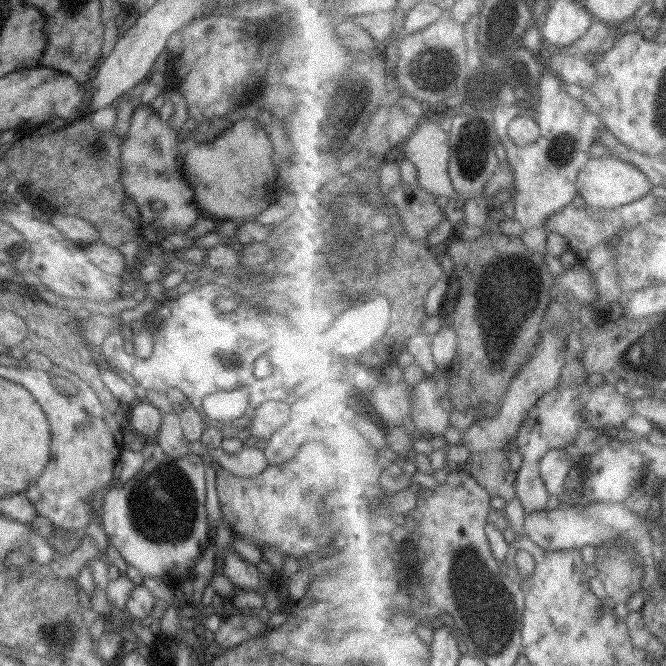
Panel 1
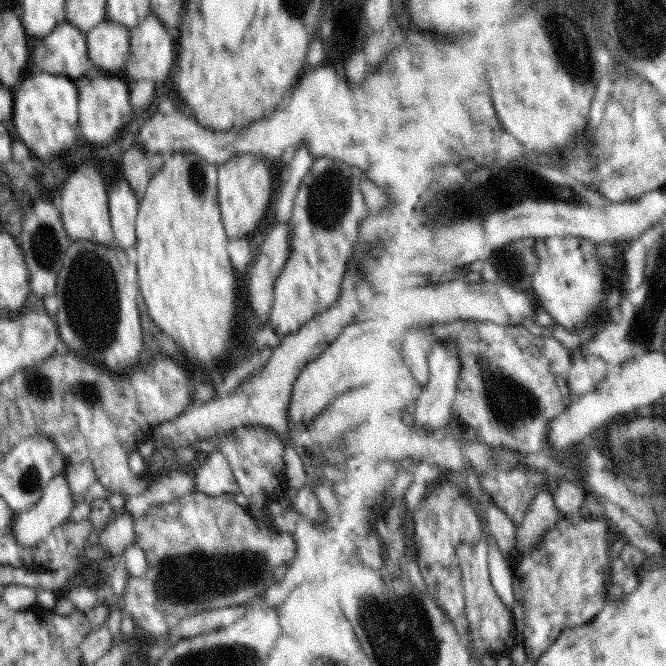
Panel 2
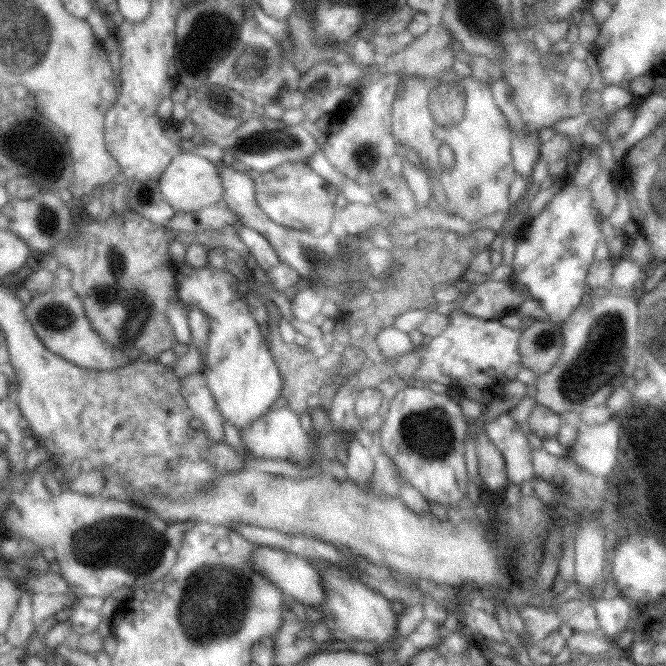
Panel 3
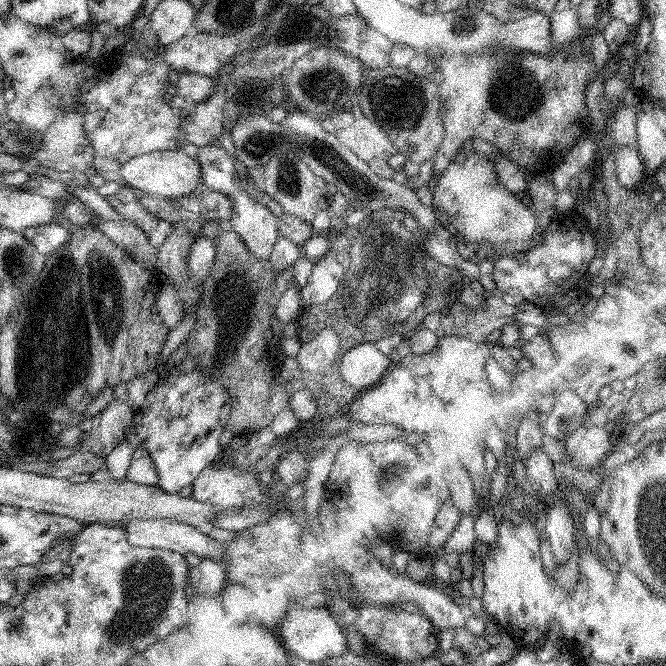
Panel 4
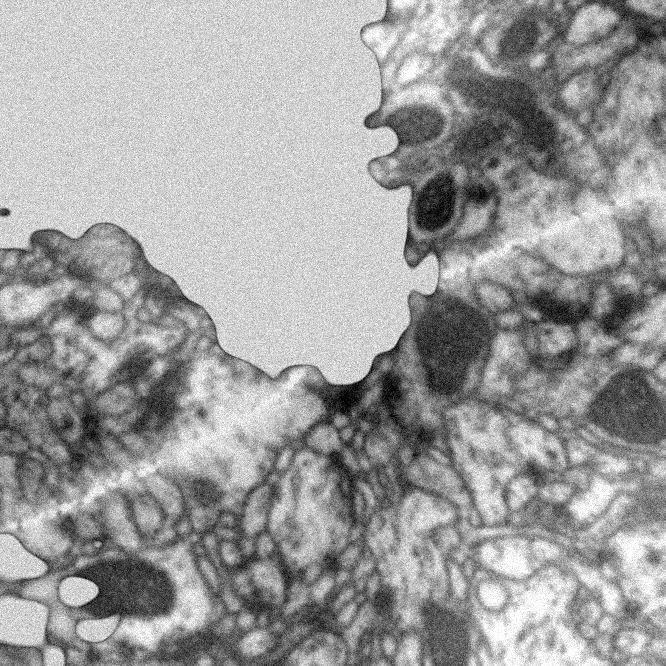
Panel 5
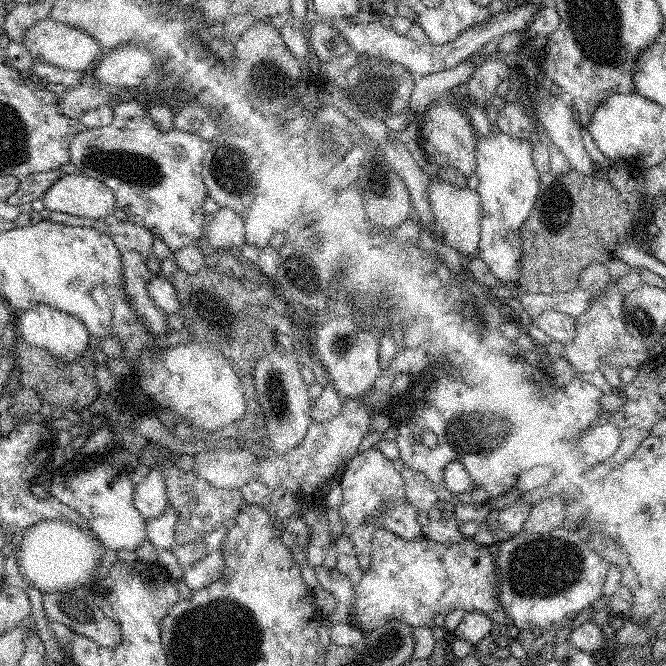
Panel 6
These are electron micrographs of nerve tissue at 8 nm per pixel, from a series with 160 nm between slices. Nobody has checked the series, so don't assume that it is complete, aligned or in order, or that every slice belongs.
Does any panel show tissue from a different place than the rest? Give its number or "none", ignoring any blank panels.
2

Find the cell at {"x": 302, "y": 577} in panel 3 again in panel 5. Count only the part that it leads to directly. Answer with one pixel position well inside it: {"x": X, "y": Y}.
{"x": 405, "y": 663}

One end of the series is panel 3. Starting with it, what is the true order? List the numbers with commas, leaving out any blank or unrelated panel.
3, 4, 5, 1, 6

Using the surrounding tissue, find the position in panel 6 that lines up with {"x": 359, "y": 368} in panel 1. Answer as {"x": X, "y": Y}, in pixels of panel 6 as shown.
{"x": 350, "y": 410}

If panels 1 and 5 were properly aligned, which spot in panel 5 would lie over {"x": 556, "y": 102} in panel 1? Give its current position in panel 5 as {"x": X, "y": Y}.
{"x": 566, "y": 128}

